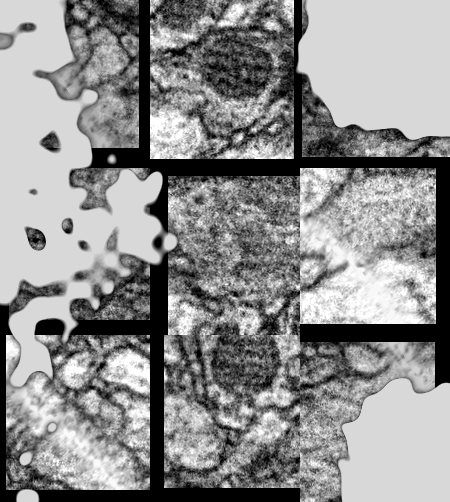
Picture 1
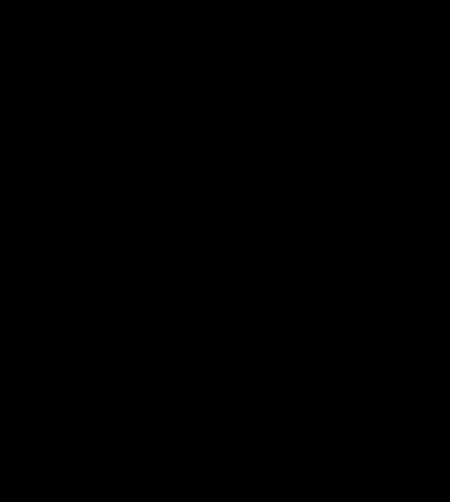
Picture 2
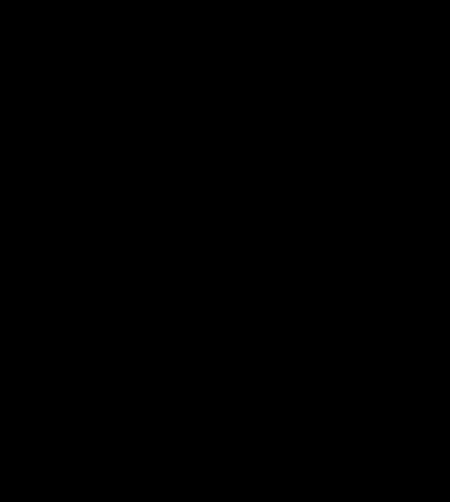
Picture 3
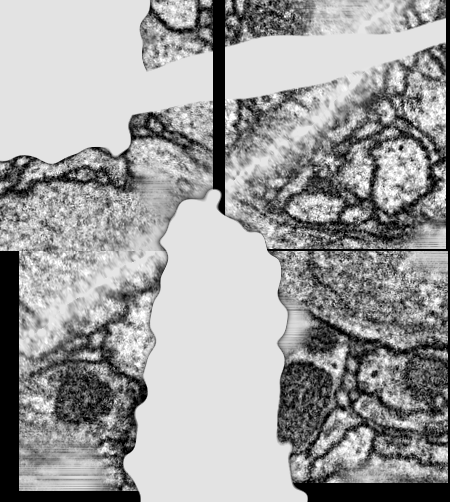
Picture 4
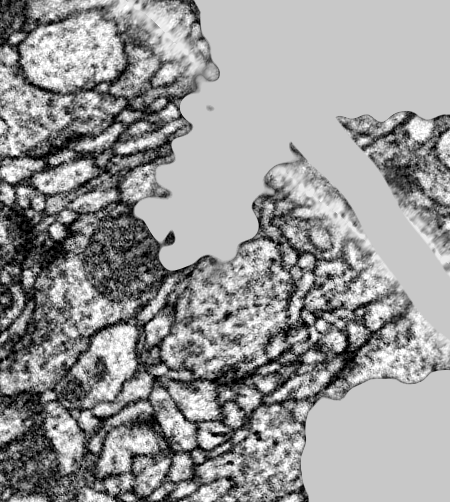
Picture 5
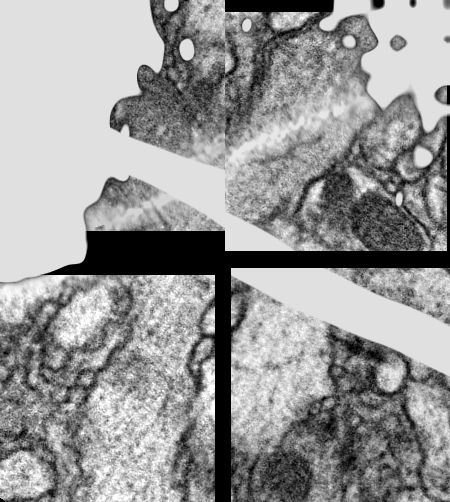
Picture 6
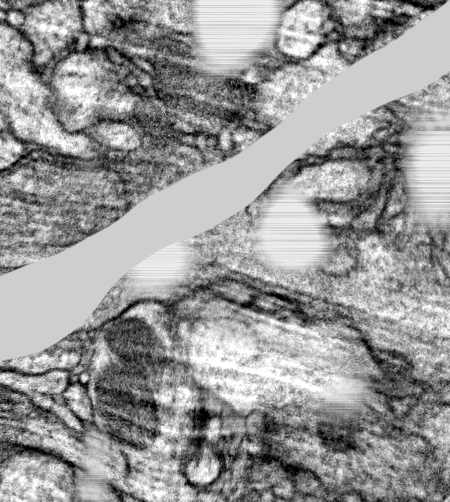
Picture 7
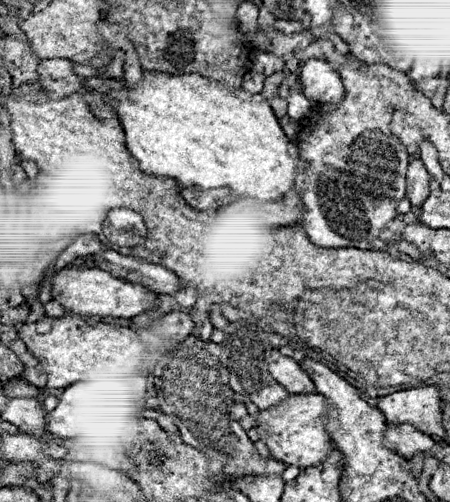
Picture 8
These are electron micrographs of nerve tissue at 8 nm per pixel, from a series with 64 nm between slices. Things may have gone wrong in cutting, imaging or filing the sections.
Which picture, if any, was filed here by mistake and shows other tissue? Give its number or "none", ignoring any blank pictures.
5

